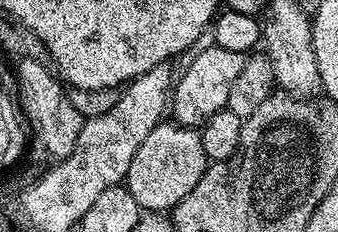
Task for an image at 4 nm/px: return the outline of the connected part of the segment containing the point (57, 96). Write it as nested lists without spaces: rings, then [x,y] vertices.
[[[18,59],[16,65],[18,65],[19,99],[17,102],[20,104],[25,122],[28,127],[30,122],[31,129],[38,134],[38,139],[46,146],[47,153],[55,155],[53,157],[55,160],[68,158],[72,149],[76,149],[76,141],[80,137],[84,120],[80,113],[76,113],[72,101],[68,101],[63,80],[54,71],[44,69],[44,65],[40,65],[37,61]]]

